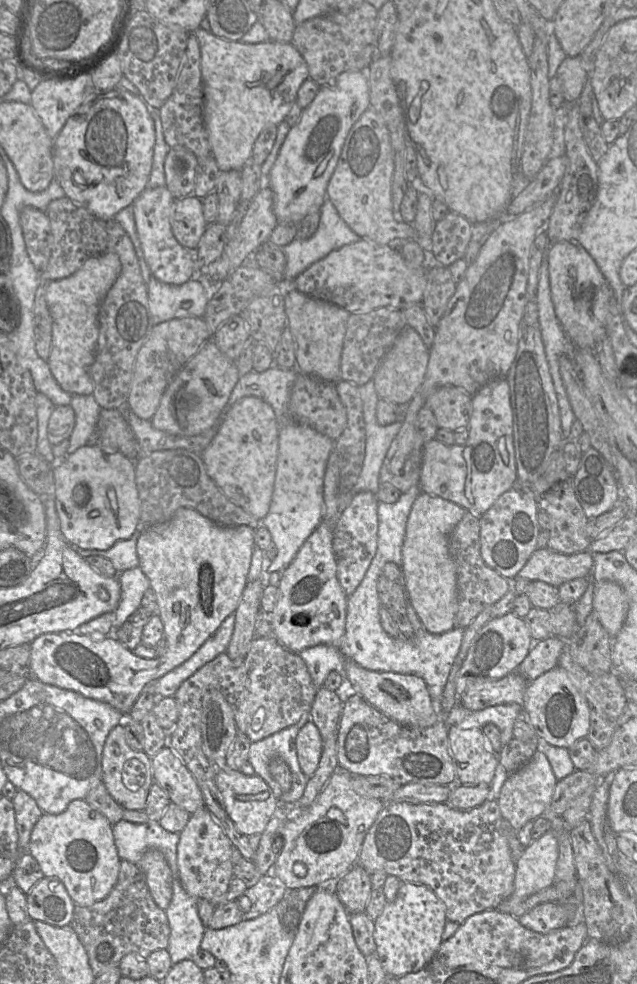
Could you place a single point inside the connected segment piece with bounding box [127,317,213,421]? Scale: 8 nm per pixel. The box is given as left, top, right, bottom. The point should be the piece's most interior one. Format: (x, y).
(171, 344)

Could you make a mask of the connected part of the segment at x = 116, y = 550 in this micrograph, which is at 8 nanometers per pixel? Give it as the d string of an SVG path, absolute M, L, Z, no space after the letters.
M139 525L130 539L117 541L107 550L81 549L77 546L72 547L83 558L95 555L110 560L117 572L121 573L139 566L137 540L145 529L147 528L142 528Z

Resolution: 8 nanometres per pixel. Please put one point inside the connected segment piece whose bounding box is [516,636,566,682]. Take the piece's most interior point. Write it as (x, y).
(543, 656)

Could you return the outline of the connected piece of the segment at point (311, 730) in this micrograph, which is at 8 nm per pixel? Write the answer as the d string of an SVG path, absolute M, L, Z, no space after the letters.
M308 721L296 737L297 757L307 777L313 776L318 768L323 749L323 739L313 721Z

